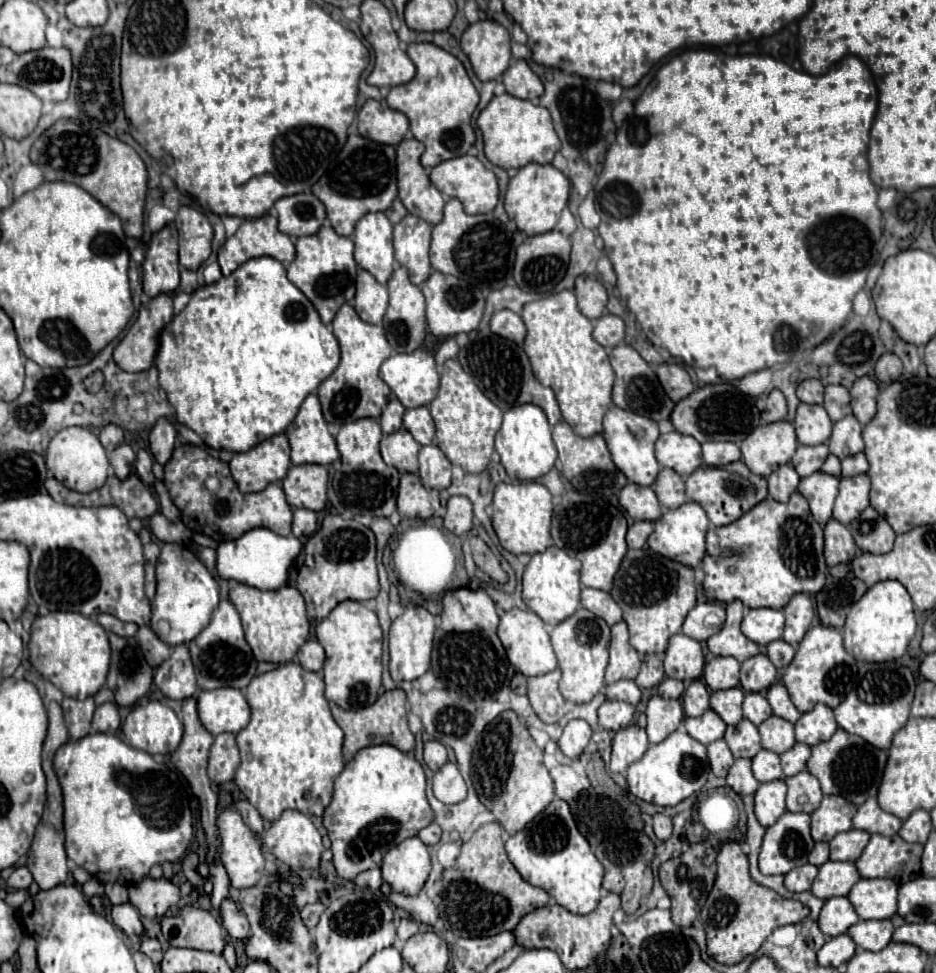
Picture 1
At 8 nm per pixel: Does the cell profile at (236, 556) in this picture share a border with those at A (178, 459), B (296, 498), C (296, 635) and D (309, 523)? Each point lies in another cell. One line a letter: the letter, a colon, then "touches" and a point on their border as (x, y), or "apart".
A: touches (256, 527)
B: apart
C: touches (258, 587)
D: touches (296, 536)

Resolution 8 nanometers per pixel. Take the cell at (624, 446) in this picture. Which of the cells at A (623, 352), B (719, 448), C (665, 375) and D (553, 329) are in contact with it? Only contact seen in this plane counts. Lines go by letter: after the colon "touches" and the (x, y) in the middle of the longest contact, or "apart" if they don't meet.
A: touches (640, 415)
B: apart
C: apart
D: touches (603, 419)

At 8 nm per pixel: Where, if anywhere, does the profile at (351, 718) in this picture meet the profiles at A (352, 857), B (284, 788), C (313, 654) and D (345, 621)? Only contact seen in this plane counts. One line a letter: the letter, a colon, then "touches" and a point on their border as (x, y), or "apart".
A: touches (378, 744)
B: touches (340, 729)
C: apart
D: touches (355, 709)

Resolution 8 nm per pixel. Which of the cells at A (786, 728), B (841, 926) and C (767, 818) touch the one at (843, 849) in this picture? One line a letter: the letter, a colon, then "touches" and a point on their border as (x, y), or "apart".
A: apart
B: apart
C: apart

